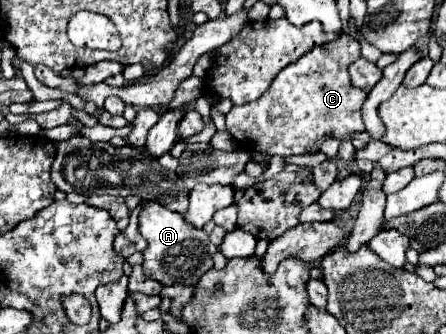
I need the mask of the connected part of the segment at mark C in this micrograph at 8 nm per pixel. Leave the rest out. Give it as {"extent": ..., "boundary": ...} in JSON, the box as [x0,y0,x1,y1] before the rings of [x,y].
{"extent":[226,34,368,156],"boundary":[[[341,34],[340,38],[310,50],[298,64],[284,68],[258,100],[232,106],[226,114],[226,130],[240,148],[250,148],[266,156],[294,156],[312,148],[326,132],[346,140],[352,132],[364,132],[360,108],[368,96],[354,88],[348,66],[360,58],[360,42]]]}

